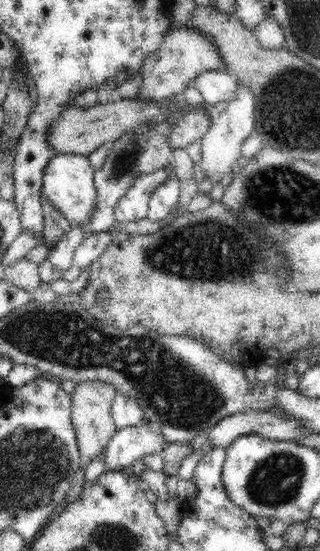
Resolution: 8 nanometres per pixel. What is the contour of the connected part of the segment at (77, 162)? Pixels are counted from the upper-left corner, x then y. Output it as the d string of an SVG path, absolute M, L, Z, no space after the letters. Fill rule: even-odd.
M57 154L48 162L44 171L43 194L46 199L74 226L82 226L90 220L96 208L95 168L90 165L88 156Z

